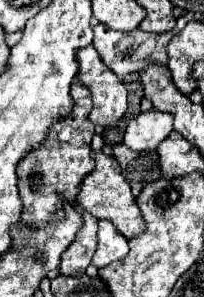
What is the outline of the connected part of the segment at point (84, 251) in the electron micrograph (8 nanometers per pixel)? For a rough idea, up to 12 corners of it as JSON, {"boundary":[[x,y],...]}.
{"boundary":[[84,212],[84,224],[62,254],[60,272],[82,276],[90,266],[98,220]]}

